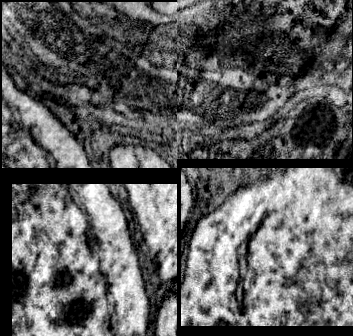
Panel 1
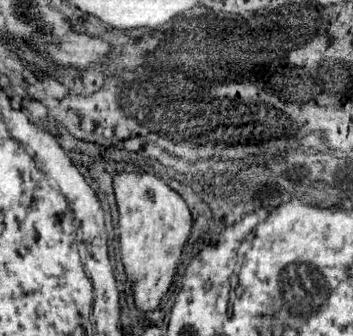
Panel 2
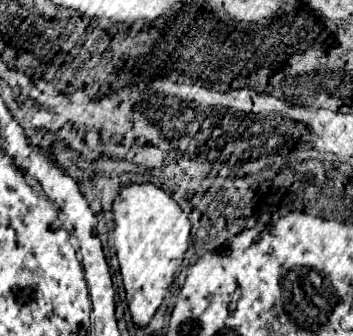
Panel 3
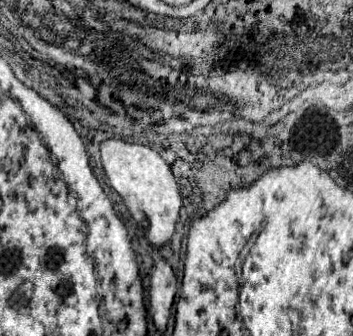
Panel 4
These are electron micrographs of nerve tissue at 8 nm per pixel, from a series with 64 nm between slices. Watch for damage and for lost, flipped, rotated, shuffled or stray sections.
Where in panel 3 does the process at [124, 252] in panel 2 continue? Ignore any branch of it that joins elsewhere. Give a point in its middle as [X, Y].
[153, 232]

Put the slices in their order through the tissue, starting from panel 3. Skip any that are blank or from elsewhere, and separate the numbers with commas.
3, 2, 1, 4

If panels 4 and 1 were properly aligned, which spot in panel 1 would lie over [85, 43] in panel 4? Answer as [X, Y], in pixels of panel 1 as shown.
[83, 46]

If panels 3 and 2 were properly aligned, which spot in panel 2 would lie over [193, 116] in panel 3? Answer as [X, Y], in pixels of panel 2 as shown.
[184, 114]

